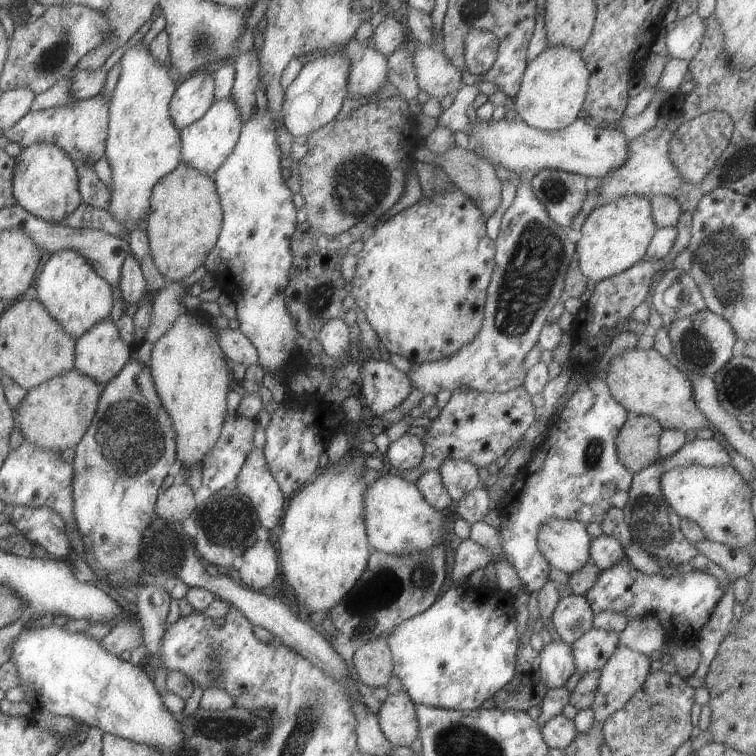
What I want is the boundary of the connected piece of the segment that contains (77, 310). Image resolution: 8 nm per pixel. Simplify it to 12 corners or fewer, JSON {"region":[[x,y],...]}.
{"region":[[60,249],[35,276],[37,301],[74,340],[109,317],[112,288]]}

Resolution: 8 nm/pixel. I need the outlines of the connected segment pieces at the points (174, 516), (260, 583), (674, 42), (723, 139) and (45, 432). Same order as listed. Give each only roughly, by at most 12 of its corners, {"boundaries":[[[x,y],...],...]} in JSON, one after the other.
{"boundaries":[[[187,482],[158,492],[153,514],[181,523],[193,515]],[[256,541],[238,573],[256,591],[272,584],[279,568],[269,542]],[[696,12],[666,32],[669,58],[688,64],[700,48],[704,20]],[[713,110],[672,133],[670,160],[699,183],[732,138],[733,122]],[[70,369],[26,390],[14,423],[34,446],[75,447],[103,388]]]}

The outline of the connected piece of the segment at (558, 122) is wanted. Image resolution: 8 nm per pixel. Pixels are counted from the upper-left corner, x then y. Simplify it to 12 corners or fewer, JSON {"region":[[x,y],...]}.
{"region":[[547,45],[513,103],[527,126],[580,116],[589,72],[579,51]]}

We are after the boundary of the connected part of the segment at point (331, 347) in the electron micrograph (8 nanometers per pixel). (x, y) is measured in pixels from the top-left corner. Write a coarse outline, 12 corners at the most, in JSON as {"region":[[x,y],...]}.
{"region":[[333,318],[316,340],[329,357],[349,358],[348,327]]}

